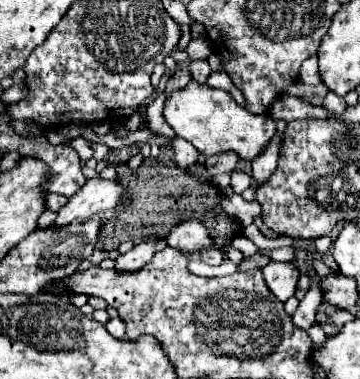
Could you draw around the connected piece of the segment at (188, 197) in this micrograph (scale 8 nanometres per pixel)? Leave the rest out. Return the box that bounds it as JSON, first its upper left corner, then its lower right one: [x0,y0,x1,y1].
[96,147,240,251]

